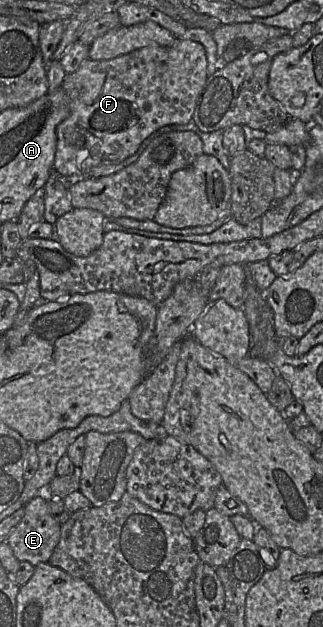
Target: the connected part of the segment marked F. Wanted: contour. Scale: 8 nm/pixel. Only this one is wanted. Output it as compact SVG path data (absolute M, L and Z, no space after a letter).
M176 39L170 47L150 45L110 60L83 61L75 72L66 74L61 85L69 98L70 113L56 128L54 169L71 181L89 177L94 167L121 162L133 155L140 144L161 127L189 123L207 77L204 46L185 39Z

